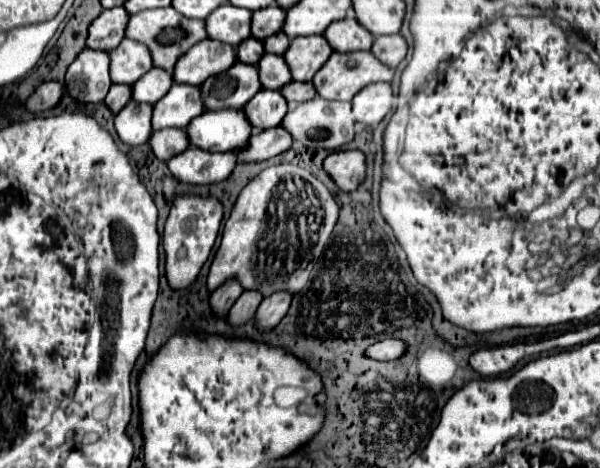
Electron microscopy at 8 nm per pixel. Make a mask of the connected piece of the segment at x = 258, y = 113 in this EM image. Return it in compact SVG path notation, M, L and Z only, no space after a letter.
M262 89L258 95L254 95L254 99L250 99L244 111L246 115L250 115L250 123L254 123L254 127L270 129L282 123L288 111L288 103L280 91Z

